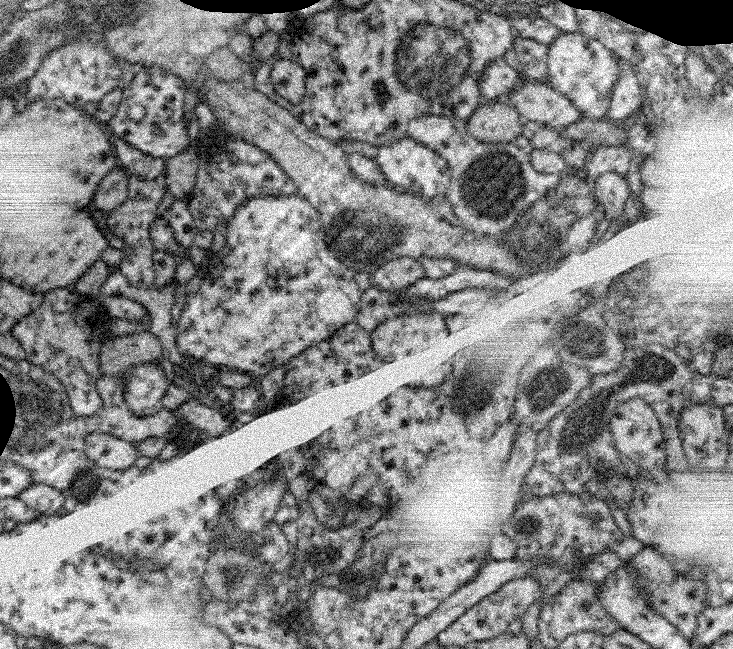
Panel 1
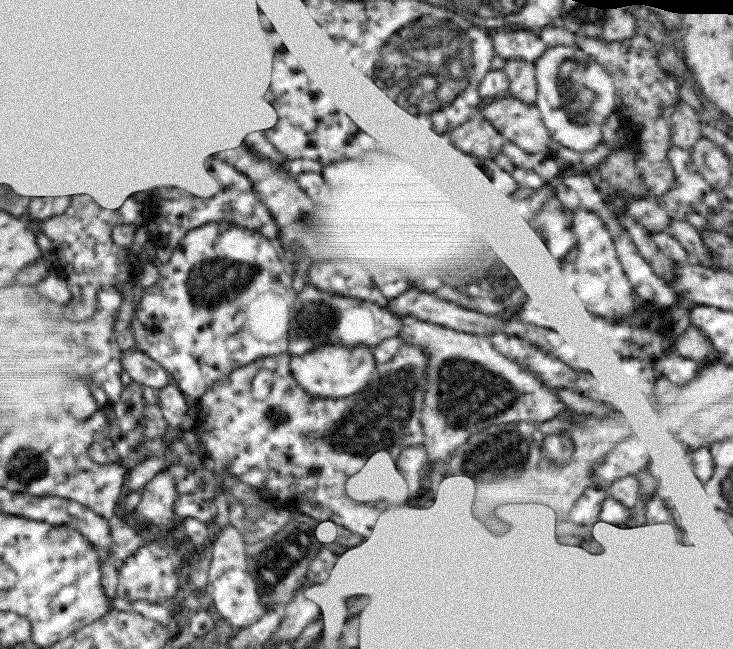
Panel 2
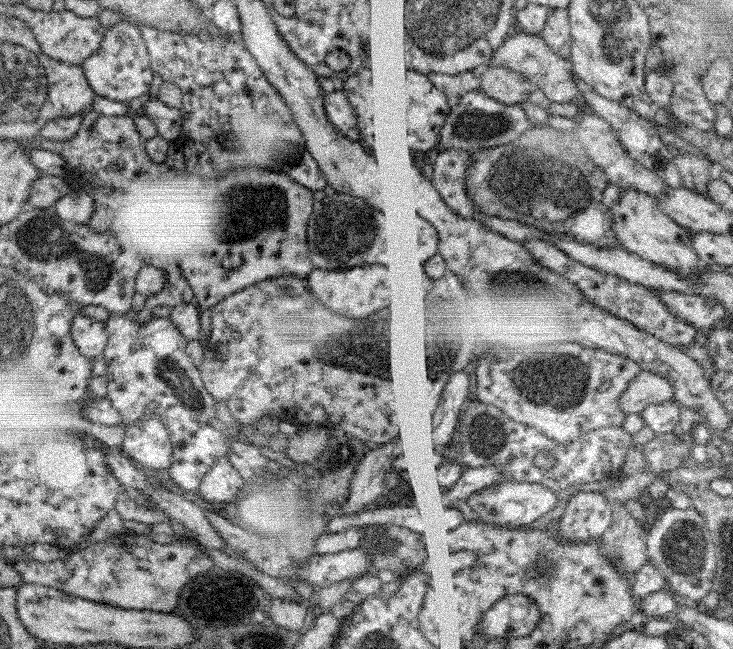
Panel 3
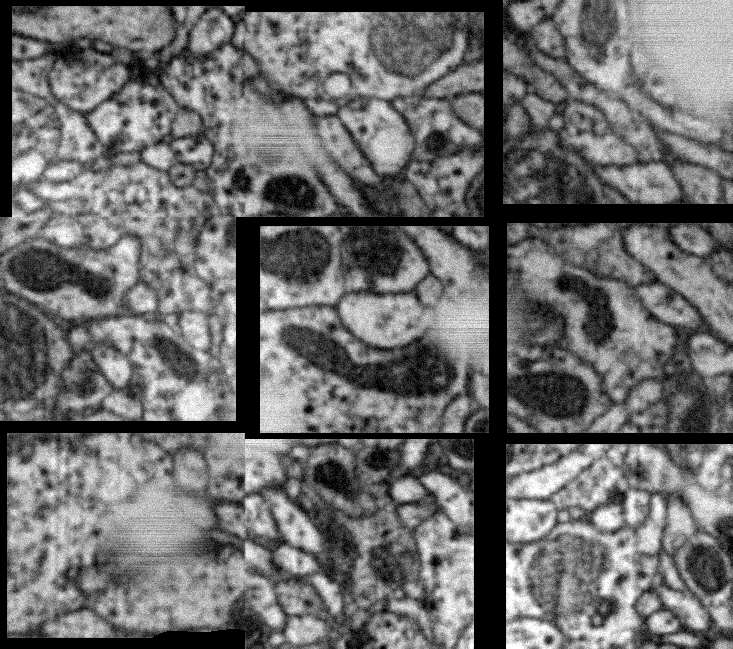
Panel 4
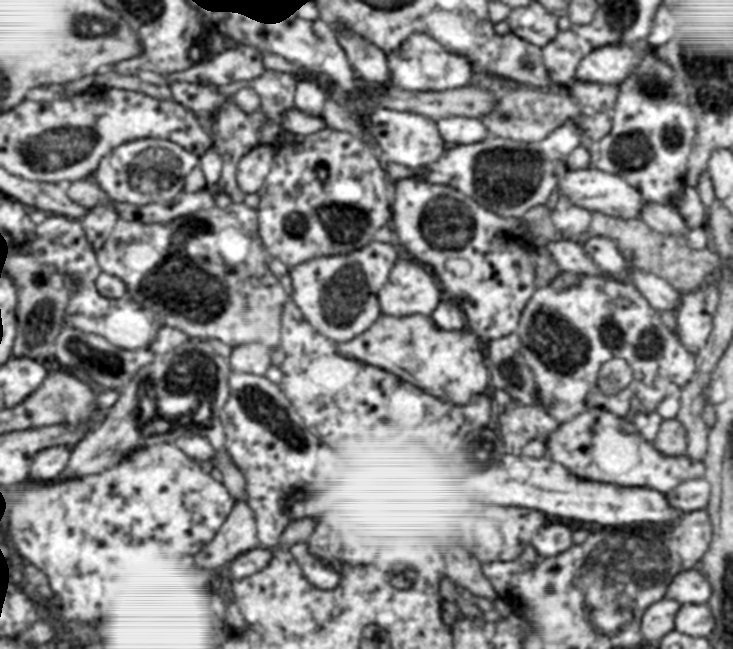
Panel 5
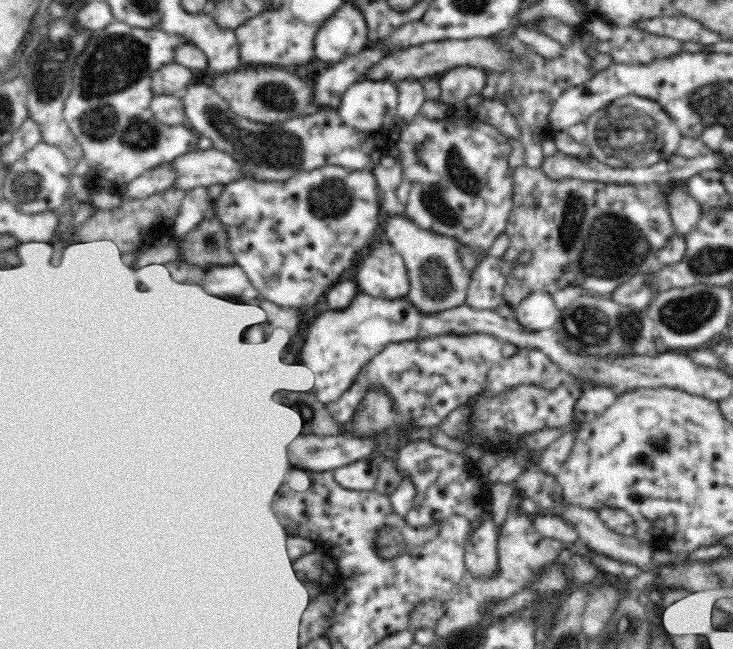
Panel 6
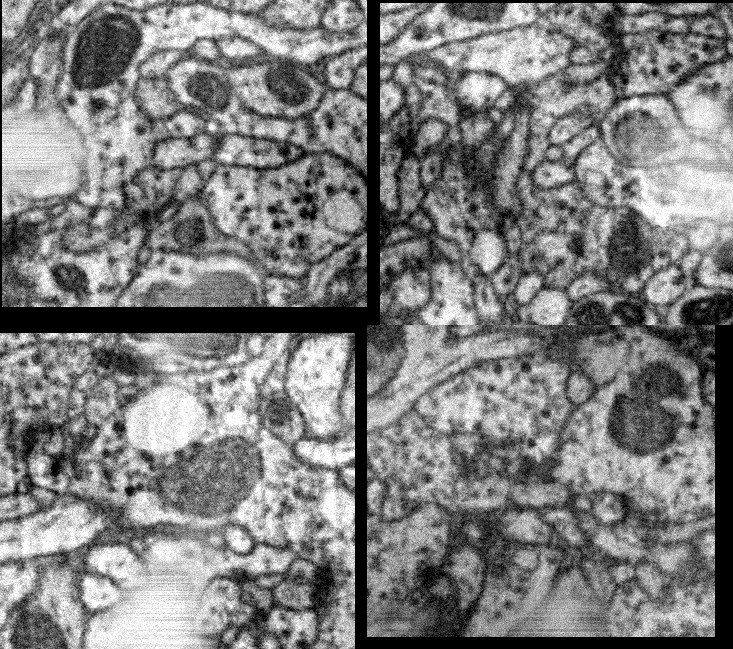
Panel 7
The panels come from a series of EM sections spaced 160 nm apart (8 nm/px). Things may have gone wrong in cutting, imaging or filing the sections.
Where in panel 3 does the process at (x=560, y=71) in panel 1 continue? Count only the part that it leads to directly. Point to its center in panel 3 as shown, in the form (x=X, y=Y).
(x=611, y=34)

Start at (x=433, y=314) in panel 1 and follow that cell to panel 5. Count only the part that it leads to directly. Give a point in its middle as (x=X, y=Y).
(x=448, y=364)

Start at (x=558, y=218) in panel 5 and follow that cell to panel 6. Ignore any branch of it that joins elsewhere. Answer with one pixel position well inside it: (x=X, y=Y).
(x=194, y=201)

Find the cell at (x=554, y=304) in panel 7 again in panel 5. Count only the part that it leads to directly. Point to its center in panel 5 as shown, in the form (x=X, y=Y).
(x=254, y=359)

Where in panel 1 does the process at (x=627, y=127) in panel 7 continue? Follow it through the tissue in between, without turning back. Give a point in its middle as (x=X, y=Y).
(x=163, y=132)

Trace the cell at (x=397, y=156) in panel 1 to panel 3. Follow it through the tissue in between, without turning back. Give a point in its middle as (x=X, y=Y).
(x=416, y=110)

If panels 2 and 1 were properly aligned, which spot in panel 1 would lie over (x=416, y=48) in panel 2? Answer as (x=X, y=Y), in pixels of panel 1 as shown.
(x=425, y=36)

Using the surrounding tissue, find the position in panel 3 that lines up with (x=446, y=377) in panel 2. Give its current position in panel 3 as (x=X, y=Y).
(x=500, y=293)

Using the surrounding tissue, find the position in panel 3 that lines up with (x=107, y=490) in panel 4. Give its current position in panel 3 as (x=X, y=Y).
(x=58, y=470)

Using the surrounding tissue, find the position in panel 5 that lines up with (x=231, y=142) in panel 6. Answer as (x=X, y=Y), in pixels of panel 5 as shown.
(x=545, y=165)

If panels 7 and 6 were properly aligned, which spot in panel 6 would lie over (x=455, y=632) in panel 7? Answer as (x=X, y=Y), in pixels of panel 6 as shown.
(x=473, y=645)

